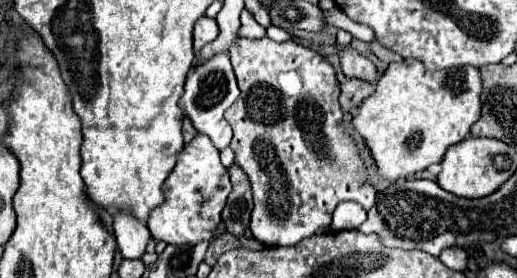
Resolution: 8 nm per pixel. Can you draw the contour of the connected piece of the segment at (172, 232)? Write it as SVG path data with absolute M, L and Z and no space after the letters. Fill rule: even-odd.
M197 133L193 143L187 143L183 151L177 155L177 165L163 187L165 201L149 213L149 231L155 239L173 245L211 241L213 229L221 221L221 211L227 203L227 195L231 193L229 173L219 161L219 149L213 147L207 135Z

